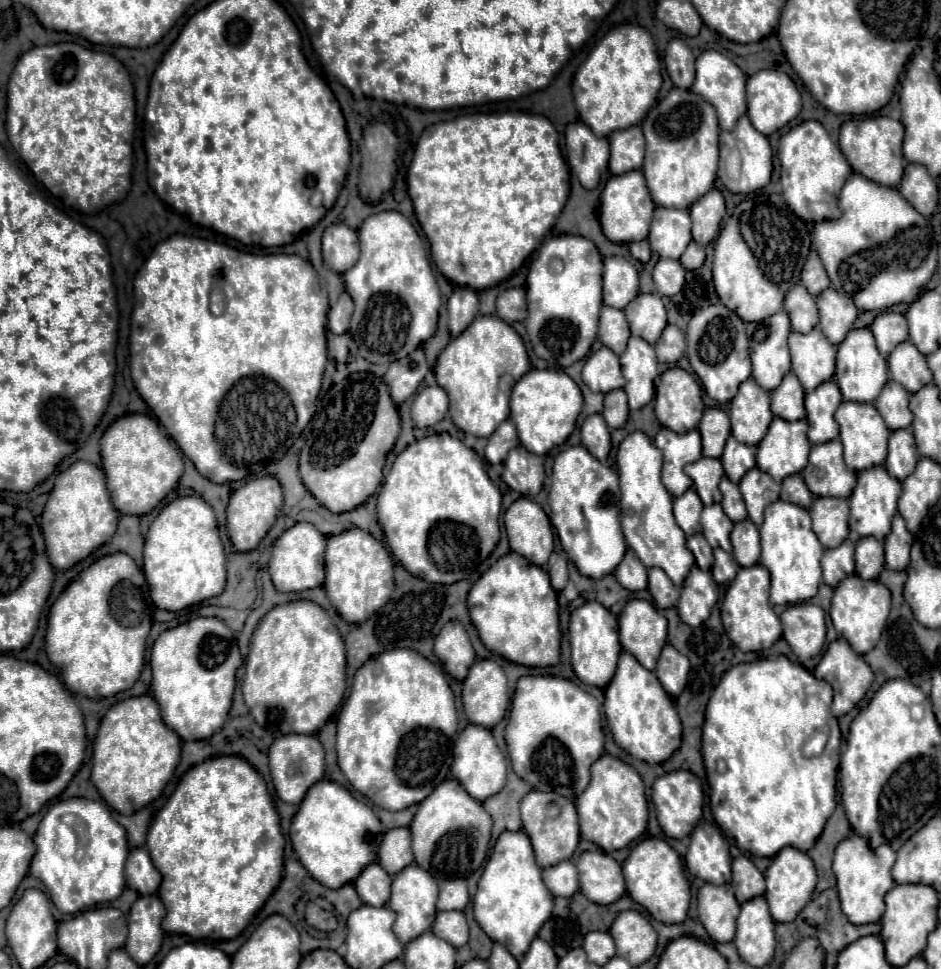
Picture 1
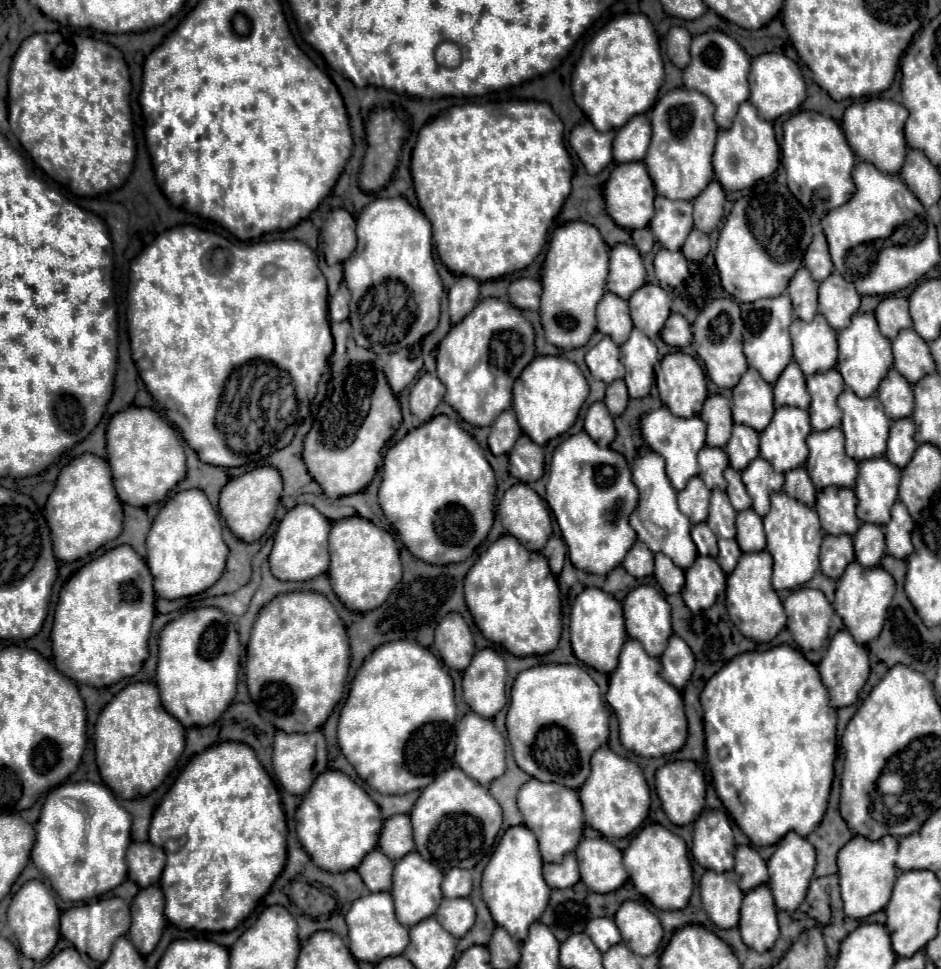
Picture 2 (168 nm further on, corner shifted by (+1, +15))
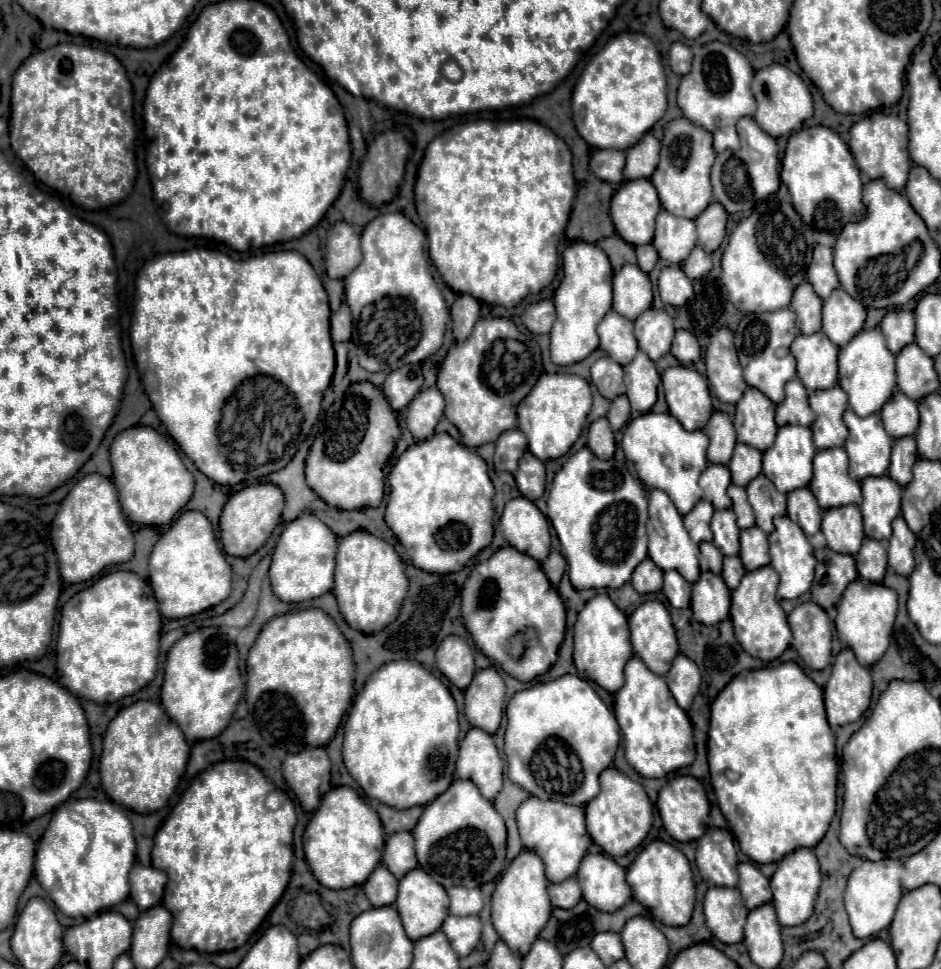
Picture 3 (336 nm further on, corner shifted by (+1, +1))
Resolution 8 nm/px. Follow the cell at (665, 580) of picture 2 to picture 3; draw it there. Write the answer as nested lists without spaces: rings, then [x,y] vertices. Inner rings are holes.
[[[676,570],[664,572],[664,590],[662,592],[674,608],[688,608],[690,606],[692,586],[680,574],[676,574]]]

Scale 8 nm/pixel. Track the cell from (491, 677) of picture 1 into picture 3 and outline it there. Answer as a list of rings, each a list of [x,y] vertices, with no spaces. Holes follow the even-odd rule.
[[[496,668],[478,670],[472,684],[464,690],[464,714],[472,726],[494,734],[502,722],[506,686]]]

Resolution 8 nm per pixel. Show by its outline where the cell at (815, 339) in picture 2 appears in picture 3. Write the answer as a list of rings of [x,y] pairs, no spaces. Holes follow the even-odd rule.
[[[816,332],[810,336],[800,334],[792,342],[790,350],[798,362],[798,376],[808,390],[836,386],[838,346],[828,342],[824,332]]]

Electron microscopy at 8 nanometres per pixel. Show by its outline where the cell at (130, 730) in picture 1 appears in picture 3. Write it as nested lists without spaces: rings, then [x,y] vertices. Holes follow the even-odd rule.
[[[140,700],[124,710],[108,724],[104,750],[100,758],[100,778],[104,792],[116,804],[138,814],[150,814],[166,806],[174,794],[180,776],[186,770],[190,746],[180,728],[166,716],[158,702]]]

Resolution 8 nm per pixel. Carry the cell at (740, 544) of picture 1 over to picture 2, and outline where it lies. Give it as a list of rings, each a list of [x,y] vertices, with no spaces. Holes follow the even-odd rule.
[[[752,510],[738,512],[736,518],[736,542],[740,544],[742,552],[760,552],[766,546],[764,530],[762,530],[762,518]]]

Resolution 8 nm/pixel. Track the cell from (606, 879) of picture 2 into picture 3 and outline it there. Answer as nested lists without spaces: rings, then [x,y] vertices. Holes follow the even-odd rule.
[[[586,854],[584,856],[584,862],[580,864],[580,870],[578,870],[578,882],[580,882],[580,888],[582,888],[582,898],[596,910],[600,912],[616,912],[618,908],[622,908],[632,892],[630,892],[630,886],[626,884],[626,870],[622,866],[618,866],[610,856],[606,854]]]

